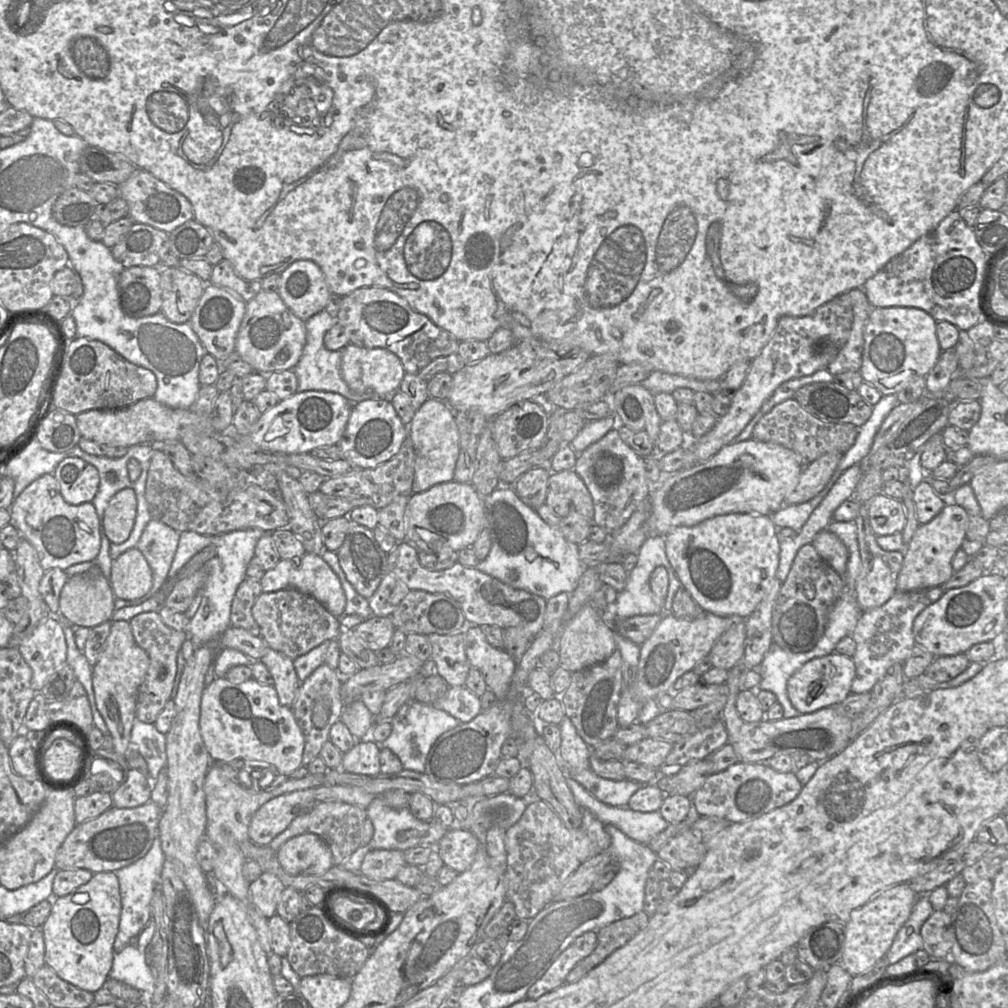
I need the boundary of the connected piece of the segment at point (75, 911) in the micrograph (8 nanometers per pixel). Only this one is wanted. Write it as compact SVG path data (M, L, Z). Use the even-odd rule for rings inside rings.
M115 872L94 873L92 879L67 896L54 898L51 913L41 927L45 964L64 981L95 993L106 980L113 963L113 948L119 931L122 902Z

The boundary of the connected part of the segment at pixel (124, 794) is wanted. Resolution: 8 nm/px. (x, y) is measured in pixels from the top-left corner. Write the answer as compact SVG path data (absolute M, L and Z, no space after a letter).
M130 769L125 783L113 793L114 806L135 808L151 801L153 783L138 770Z

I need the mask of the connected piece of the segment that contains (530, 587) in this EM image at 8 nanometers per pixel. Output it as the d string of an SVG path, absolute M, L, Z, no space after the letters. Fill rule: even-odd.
M513 488L494 489L483 498L485 509L485 528L489 528L491 548L488 556L480 561L476 568L501 582L527 592L536 594L546 600L559 593L571 594L586 567L579 559L578 545L567 541L558 528L547 524L535 511L521 501Z

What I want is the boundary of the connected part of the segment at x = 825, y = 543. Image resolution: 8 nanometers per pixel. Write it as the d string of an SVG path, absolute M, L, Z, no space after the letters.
M825 529L814 537L811 544L823 560L843 579L847 567L848 550L838 536Z

